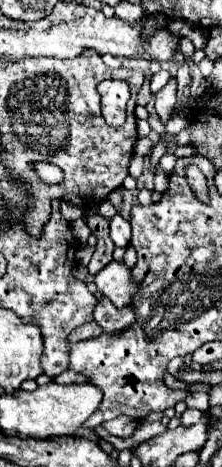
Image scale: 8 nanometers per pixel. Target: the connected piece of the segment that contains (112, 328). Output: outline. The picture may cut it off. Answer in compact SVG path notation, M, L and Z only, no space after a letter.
M102 298L94 308L94 320L104 332L120 334L128 330L128 326L132 326L134 314L132 308L118 310L116 306L112 306L112 302L108 302L108 298Z

